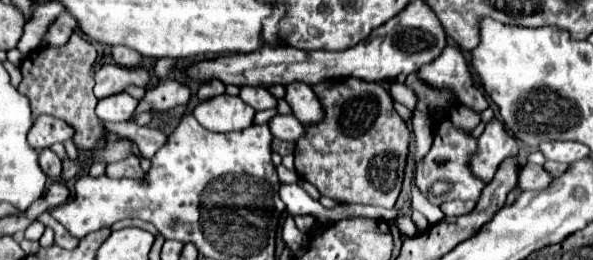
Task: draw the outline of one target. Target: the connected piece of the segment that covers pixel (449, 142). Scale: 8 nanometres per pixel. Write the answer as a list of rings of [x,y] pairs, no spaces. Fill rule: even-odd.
[[[450,122],[436,124],[436,136],[430,152],[418,162],[416,168],[416,186],[418,190],[436,206],[450,200],[478,200],[484,182],[480,182],[468,168],[470,154],[476,150],[476,140],[468,132],[456,130]]]

